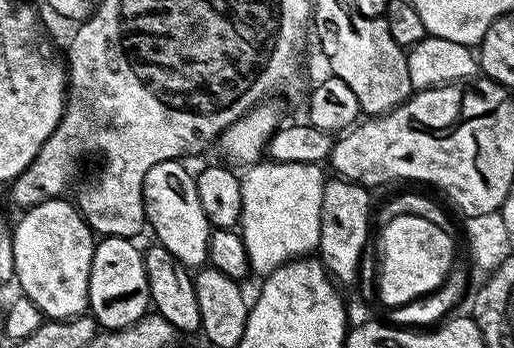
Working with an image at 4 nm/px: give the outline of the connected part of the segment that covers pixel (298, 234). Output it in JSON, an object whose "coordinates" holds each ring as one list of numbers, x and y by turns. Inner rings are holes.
{"coordinates":[[260,162,252,164,241,176,241,202,243,213,238,227,245,242,251,272,266,278,273,270,280,268,289,260,307,258,318,249,321,238,321,198,325,183,324,169,318,164,305,162]]}

